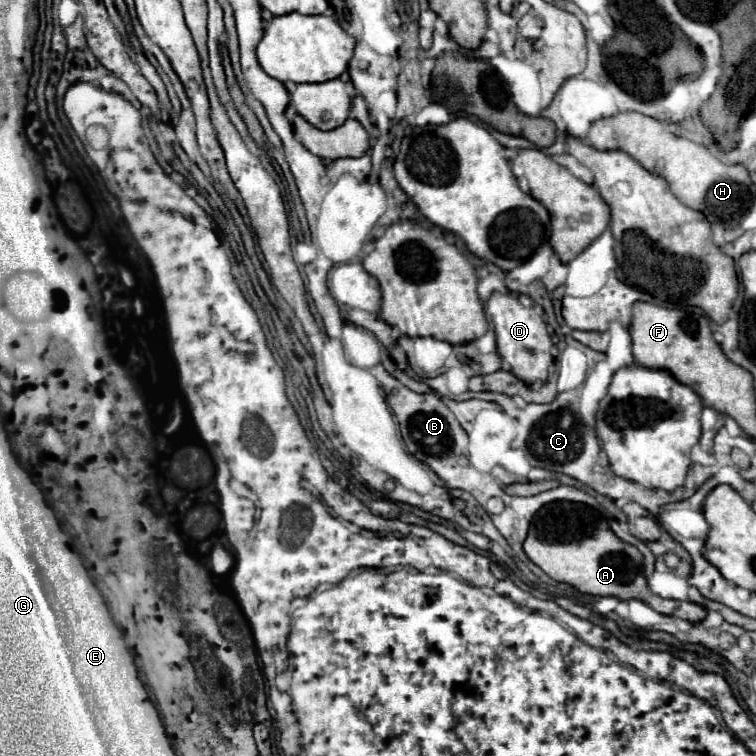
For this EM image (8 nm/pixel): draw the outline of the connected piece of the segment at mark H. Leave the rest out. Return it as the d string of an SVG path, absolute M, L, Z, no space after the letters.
M621 112L613 118L601 118L591 126L587 140L597 150L623 150L633 156L645 170L665 178L675 198L703 212L711 224L735 228L753 204L753 182L747 168L719 162L705 146L675 136L659 120L645 114Z

